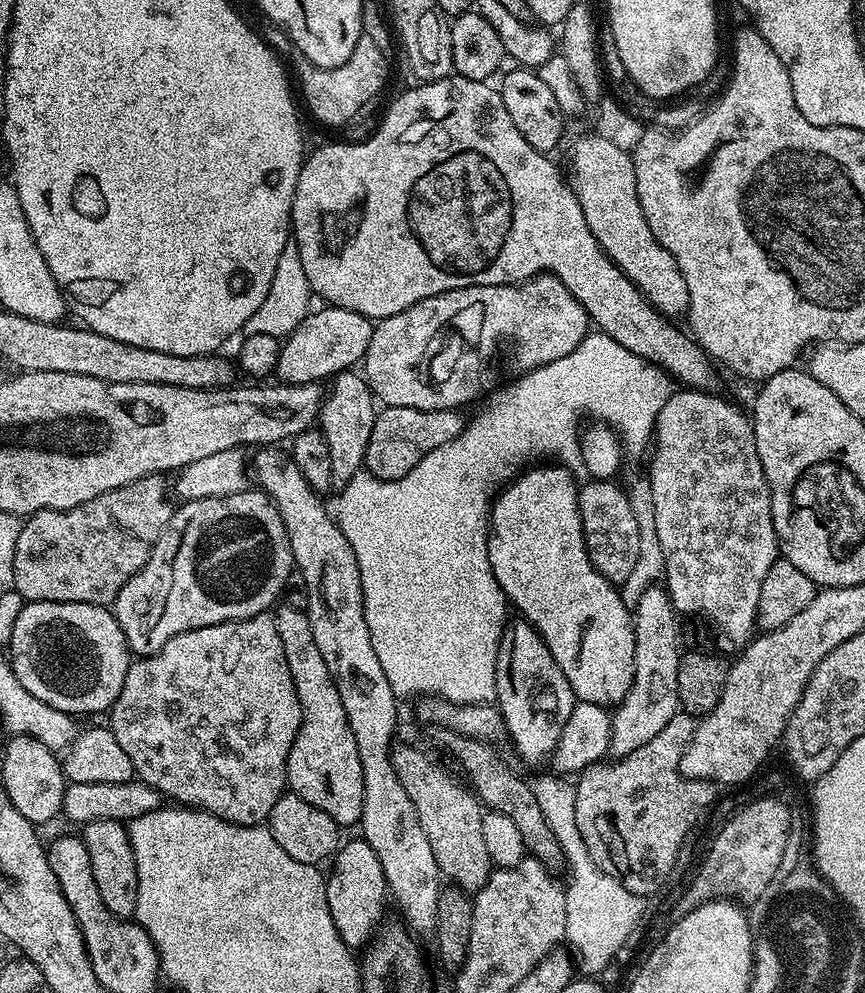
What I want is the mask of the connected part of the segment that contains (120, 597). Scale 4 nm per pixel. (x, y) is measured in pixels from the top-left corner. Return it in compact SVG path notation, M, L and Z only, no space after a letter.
M245 490L229 496L190 500L173 511L148 560L117 594L116 621L122 626L122 634L126 634L133 657L153 656L170 638L183 632L225 624L227 620L245 620L269 611L281 599L293 570L288 535L271 496L259 490Z

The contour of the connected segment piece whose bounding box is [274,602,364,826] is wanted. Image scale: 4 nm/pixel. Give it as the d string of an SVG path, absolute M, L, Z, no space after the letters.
M284 602L275 609L274 615L278 638L282 638L286 650L286 666L290 666L290 678L294 678L294 690L302 710L300 729L294 746L290 746L288 788L291 795L330 814L336 824L359 825L364 801L362 761L358 758L358 742L354 742L354 730L350 730L342 698L338 698L338 686L334 686L334 678L330 678L330 670L326 670L326 662L314 643L307 611Z

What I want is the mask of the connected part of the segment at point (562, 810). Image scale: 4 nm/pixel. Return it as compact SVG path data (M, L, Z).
M544 774L531 781L534 798L541 807L558 844L563 851L565 867L570 876L566 879L566 930L565 941L578 950L577 965L588 976L599 975L625 944L633 932L644 910L645 899L628 891L616 878L610 877L590 858L586 842L577 826L575 807L577 805L576 785L567 777L558 774Z

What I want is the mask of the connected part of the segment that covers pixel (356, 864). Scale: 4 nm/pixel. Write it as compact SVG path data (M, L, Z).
M362 838L345 839L331 857L332 873L326 876L326 902L330 916L342 942L353 950L360 950L375 937L381 927L384 916L384 903L389 903L388 883L382 874L382 862L378 862L378 854Z

